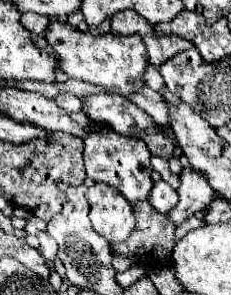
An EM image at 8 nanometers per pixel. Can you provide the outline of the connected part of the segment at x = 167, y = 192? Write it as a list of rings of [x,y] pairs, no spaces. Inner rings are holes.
[[[162,180],[154,184],[150,204],[152,204],[158,212],[168,214],[168,212],[176,206],[176,202],[178,202],[178,194],[176,194],[176,190],[174,190],[170,184],[166,184],[166,182],[162,182]]]

